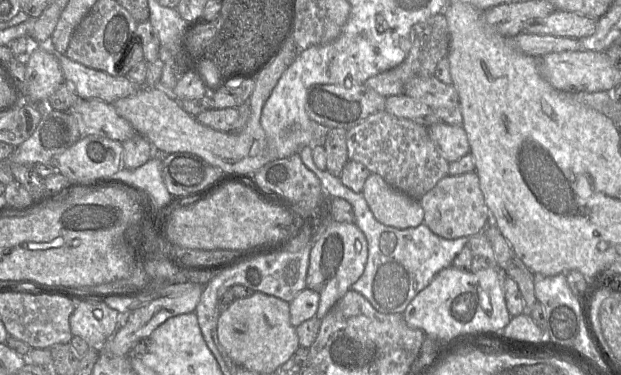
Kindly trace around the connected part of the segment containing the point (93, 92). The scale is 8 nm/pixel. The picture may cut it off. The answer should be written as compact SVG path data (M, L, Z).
M54 52L64 75L64 81L71 85L80 100L96 99L113 104L140 91L140 86L127 76L110 74L86 67L68 58L65 54Z

